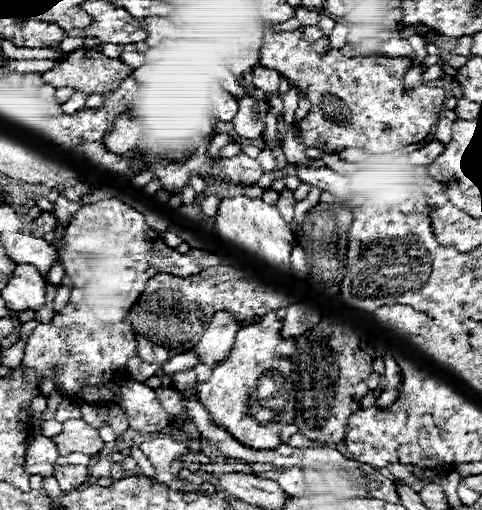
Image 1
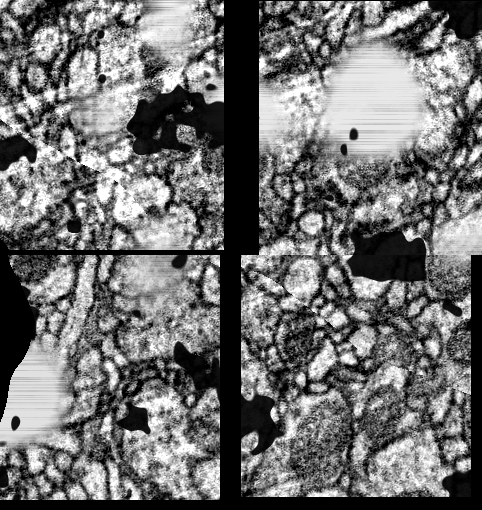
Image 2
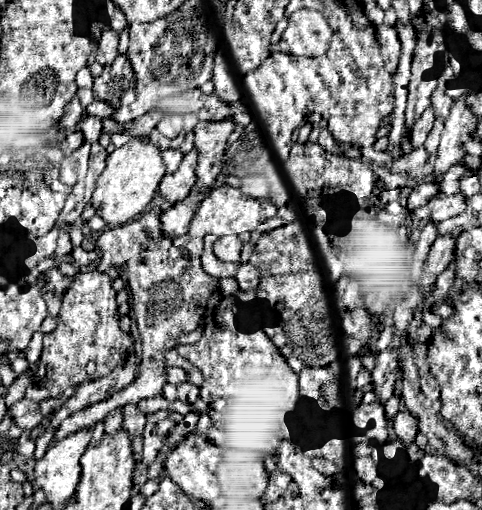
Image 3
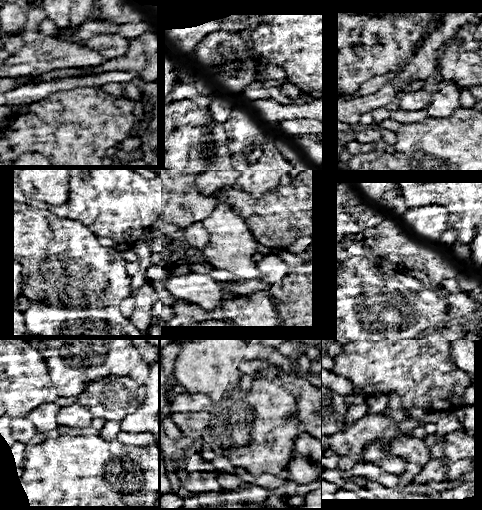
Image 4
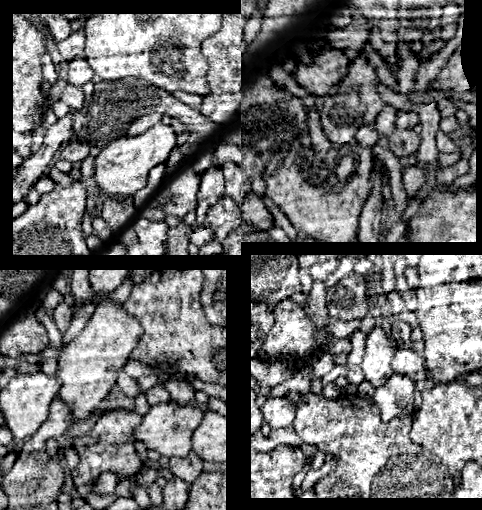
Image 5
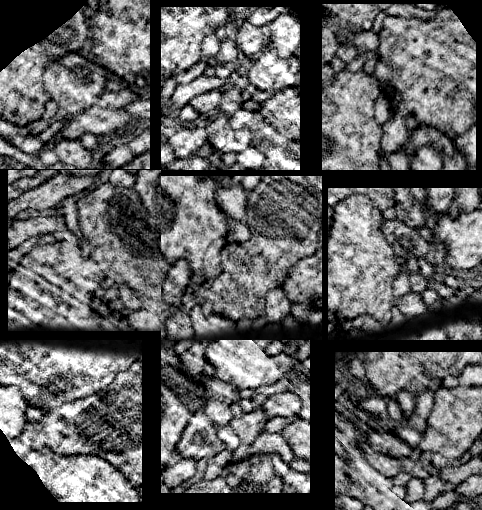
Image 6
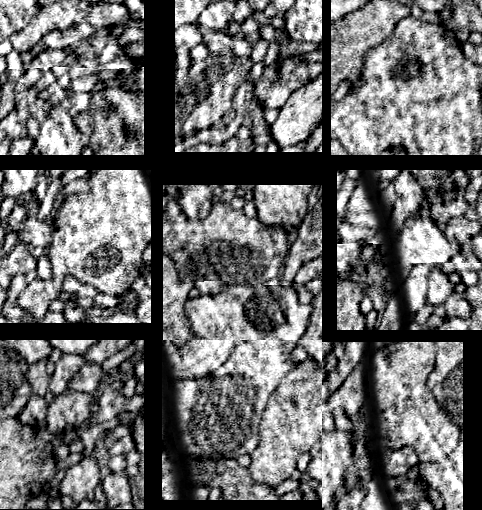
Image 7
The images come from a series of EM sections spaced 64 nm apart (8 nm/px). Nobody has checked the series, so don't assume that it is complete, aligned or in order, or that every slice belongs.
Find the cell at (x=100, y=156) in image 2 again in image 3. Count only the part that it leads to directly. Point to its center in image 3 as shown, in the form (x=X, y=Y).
(x=346, y=298)

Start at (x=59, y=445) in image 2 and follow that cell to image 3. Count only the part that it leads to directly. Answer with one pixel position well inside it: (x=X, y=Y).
(x=480, y=104)

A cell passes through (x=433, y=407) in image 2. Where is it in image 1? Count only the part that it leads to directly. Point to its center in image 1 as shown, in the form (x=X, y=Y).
(x=330, y=181)

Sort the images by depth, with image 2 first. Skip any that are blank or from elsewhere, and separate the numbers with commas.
2, 4, 3, 6, 7, 1, 5

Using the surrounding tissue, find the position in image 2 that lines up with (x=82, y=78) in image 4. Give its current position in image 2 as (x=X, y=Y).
(x=111, y=428)

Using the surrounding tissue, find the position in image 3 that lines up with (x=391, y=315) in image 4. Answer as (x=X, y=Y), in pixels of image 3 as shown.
(x=157, y=306)

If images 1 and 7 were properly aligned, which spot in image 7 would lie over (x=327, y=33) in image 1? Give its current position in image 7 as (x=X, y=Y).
(x=23, y=261)

